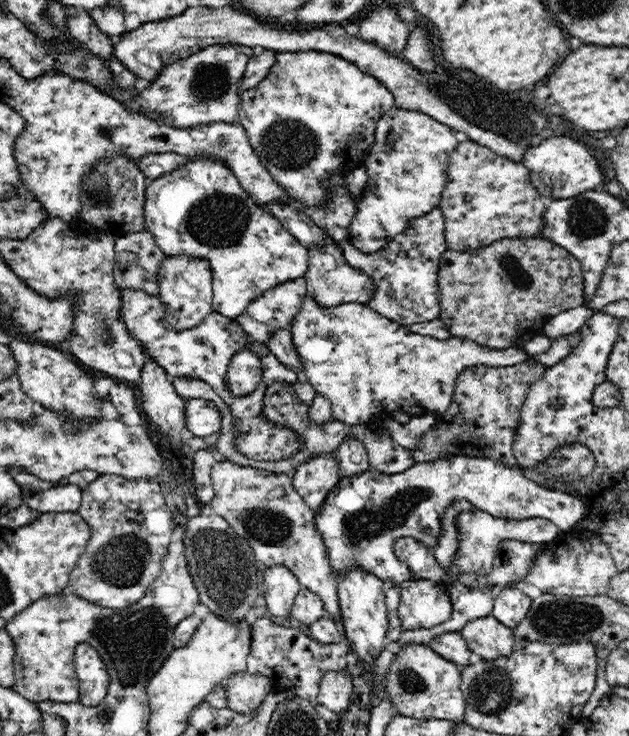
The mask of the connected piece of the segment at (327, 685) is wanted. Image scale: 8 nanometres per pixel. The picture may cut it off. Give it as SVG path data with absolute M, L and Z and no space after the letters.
M347 670L328 672L319 684L319 694L315 703L335 713L344 712L350 706L352 678Z

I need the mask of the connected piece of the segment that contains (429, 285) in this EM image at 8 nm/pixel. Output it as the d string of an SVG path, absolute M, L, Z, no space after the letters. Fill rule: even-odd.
M433 208L425 216L410 220L404 232L394 237L378 254L360 252L349 239L340 241L338 245L352 268L363 269L363 272L374 277L379 291L376 292L375 300L367 304L370 308L406 327L439 318L439 262L448 250L445 219L440 208Z

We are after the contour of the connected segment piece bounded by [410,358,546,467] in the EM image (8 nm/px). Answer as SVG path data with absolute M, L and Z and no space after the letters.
M530 358L526 362L515 365L478 365L464 369L457 376L451 404L445 413L438 417L434 429L424 435L418 446L410 451L413 462L432 463L438 459L468 455L472 458L496 460L496 462L508 467L518 467L517 460L513 455L515 429L520 420L520 412L527 392L545 368L545 364Z

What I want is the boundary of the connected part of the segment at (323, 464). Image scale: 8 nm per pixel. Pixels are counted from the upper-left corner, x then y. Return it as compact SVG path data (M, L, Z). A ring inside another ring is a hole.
M322 454L296 467L292 484L315 512L324 503L328 492L337 486L339 479L336 458L333 454Z

